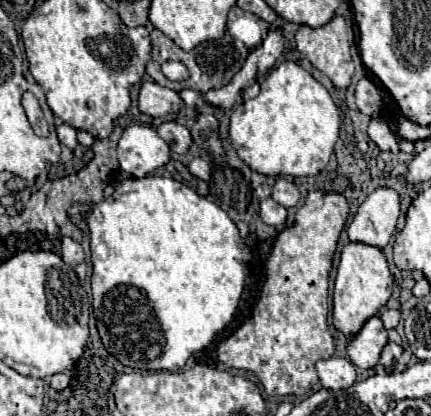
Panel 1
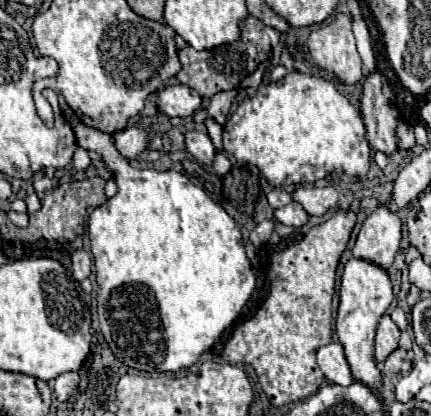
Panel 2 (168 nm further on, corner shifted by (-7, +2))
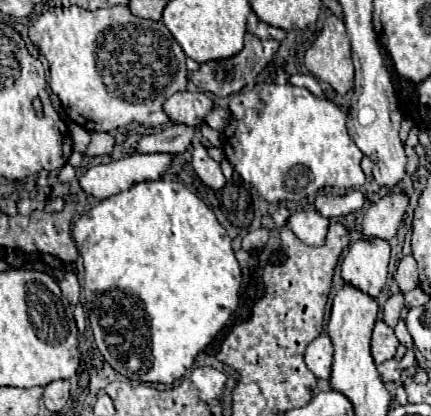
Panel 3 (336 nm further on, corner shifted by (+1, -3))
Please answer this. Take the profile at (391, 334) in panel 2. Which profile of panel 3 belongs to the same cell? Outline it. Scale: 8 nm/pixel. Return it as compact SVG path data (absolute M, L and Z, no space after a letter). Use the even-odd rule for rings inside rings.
M382 320L376 322L374 334L372 334L372 358L376 364L382 364L384 360L390 360L396 354L398 338L394 336L394 330L386 326Z

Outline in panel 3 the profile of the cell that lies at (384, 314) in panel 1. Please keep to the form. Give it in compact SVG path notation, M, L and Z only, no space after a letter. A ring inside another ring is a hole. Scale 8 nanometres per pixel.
M402 294L390 296L388 302L386 302L386 306L384 306L384 322L394 328L396 322L398 322L398 318L400 318L400 310L402 308L404 308L404 296Z

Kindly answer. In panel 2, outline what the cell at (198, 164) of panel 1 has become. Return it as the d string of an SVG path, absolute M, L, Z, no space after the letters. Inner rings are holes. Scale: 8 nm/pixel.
M218 153L214 159L214 165L212 165L212 173L214 175L226 175L230 171L230 167L232 167L230 159L224 153Z

